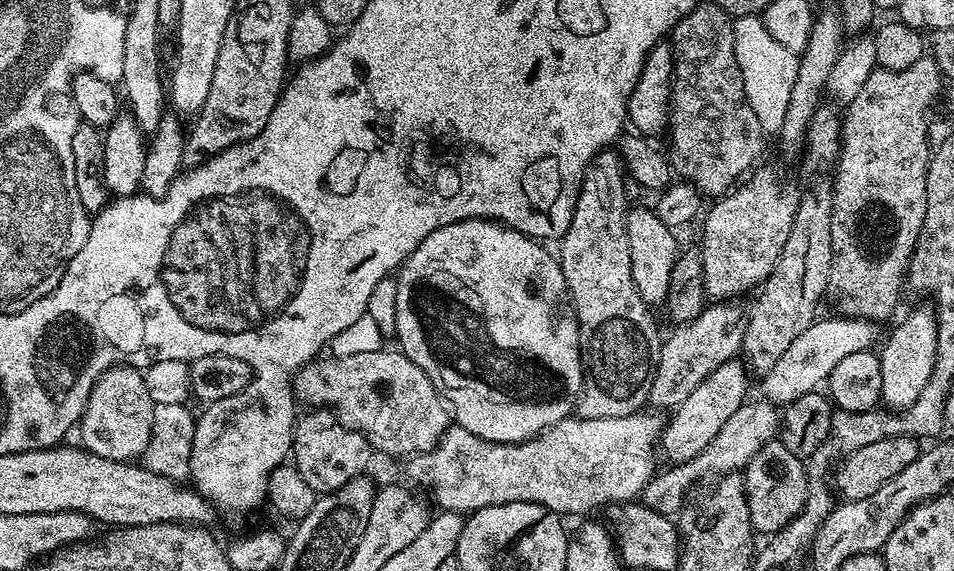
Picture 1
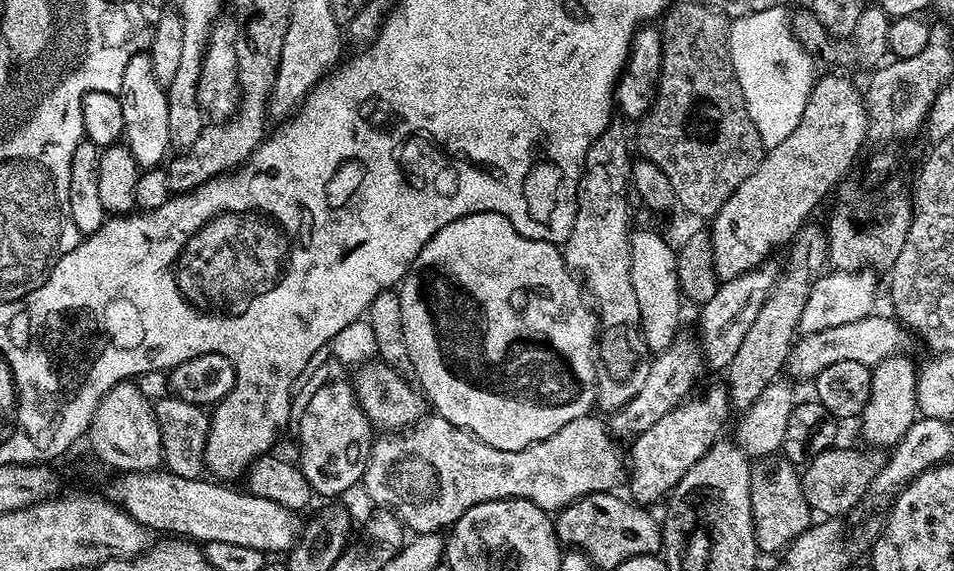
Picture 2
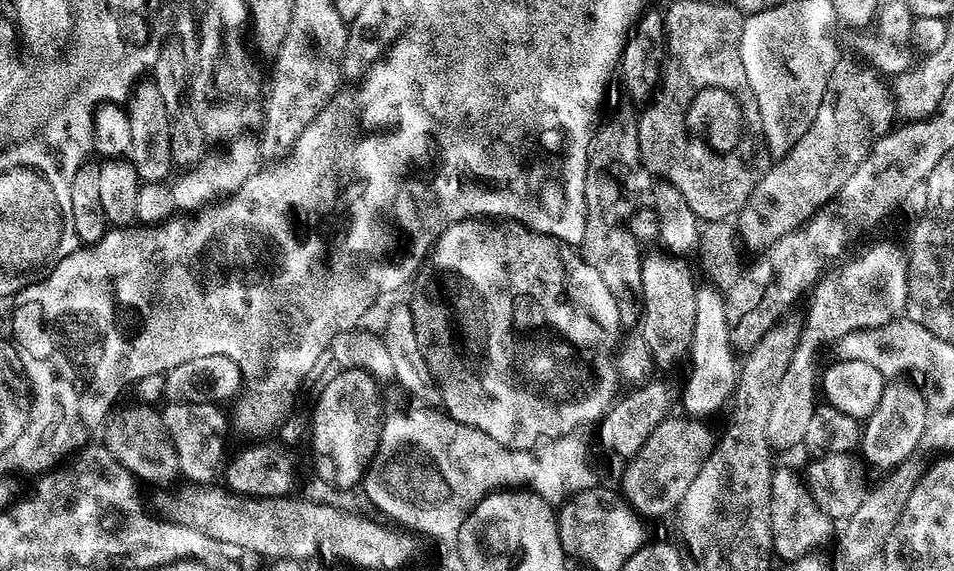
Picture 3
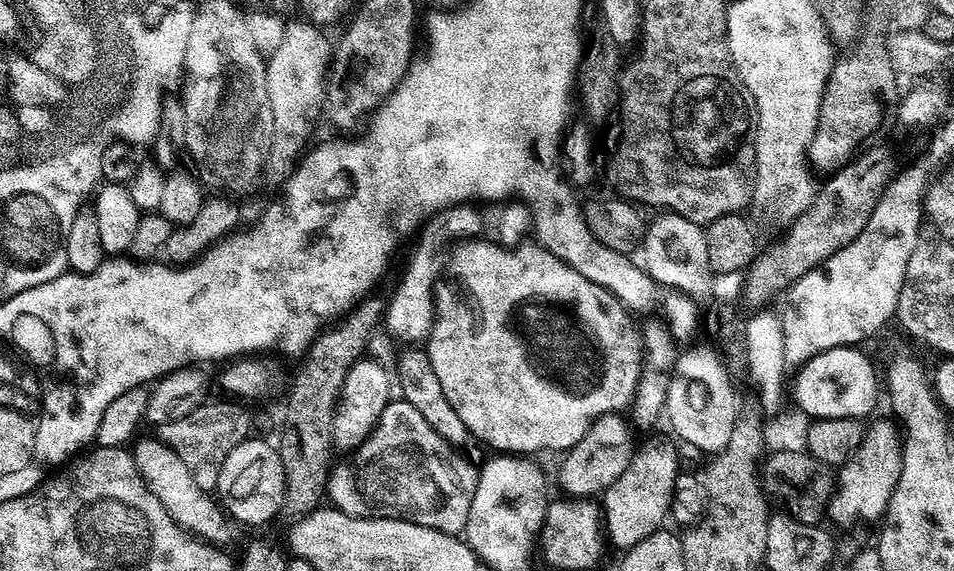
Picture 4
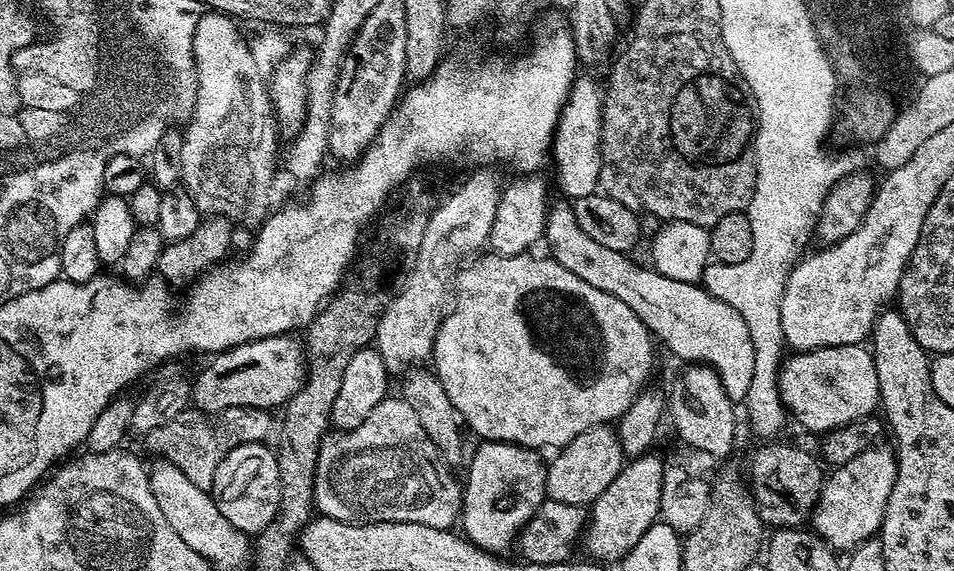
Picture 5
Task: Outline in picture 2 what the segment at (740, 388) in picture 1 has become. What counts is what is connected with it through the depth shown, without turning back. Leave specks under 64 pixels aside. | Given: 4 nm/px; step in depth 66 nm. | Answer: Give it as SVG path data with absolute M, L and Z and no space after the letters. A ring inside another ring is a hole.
M723 387L712 389L704 400L689 399L670 414L658 418L650 430L635 437L630 456L631 499L641 506L653 506L664 495L675 493L680 479L721 439L720 431L728 420L730 396Z

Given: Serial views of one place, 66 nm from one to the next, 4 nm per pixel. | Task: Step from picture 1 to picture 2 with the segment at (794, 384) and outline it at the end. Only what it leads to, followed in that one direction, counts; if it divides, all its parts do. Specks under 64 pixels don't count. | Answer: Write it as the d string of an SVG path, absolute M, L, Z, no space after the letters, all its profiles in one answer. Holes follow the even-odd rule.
M873 314L866 319L859 319L858 322L803 335L789 353L789 361L786 365L789 373L792 372L800 378L811 379L834 362L862 362L863 365L874 368L890 357L899 355L903 351L902 346L907 331L893 317L890 319L880 315Z

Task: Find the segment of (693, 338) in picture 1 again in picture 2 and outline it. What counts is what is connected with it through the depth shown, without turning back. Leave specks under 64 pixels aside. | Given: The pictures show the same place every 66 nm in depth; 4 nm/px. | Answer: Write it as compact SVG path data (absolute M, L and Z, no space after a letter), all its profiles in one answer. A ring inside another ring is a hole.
M765 261L764 264L754 271L748 271L742 276L725 279L716 291L716 296L703 305L702 310L708 315L708 344L710 346L708 356L712 360L719 357L722 363L728 364L732 356L740 348L742 339L745 338L754 324L754 320L761 312L761 308L771 295L775 287L778 271L776 272L773 261ZM678 338L665 352L659 353L650 363L650 374L646 374L646 382L642 382L642 390L630 398L623 408L617 408L611 413L610 428L617 437L629 436L635 438L641 432L650 430L658 418L670 414L679 404L685 403L693 395L692 387L704 368L704 352L696 340Z

